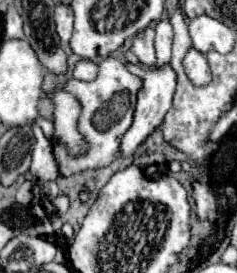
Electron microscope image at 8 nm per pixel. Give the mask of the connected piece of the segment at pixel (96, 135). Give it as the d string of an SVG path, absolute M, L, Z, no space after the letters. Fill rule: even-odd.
M108 56L106 60L102 60L100 62L100 74L98 74L98 78L96 80L92 80L92 82L84 82L84 80L76 80L76 78L68 78L68 80L62 80L58 86L56 86L56 90L66 90L66 92L70 92L78 102L80 102L80 106L82 106L82 114L80 114L80 118L78 118L78 130L80 130L80 134L82 134L82 140L86 142L86 152L84 154L68 154L68 150L66 150L66 146L62 144L62 142L54 142L52 144L52 148L54 148L54 158L56 158L56 164L58 164L58 170L60 170L60 176L72 176L72 174L80 174L80 172L86 172L86 170L96 170L96 168L104 168L104 166L108 166L108 164L112 164L112 160L116 158L116 154L118 154L118 142L120 142L120 138L122 138L122 134L130 128L130 122L132 122L132 114L134 114L134 106L136 106L136 94L138 94L138 90L142 88L142 78L140 76L134 76L134 74L130 74L128 70L126 70L126 66L120 62L120 60L116 60L116 58L112 58L112 56ZM120 94L128 94L128 102L124 102L124 100L118 100L118 96Z

